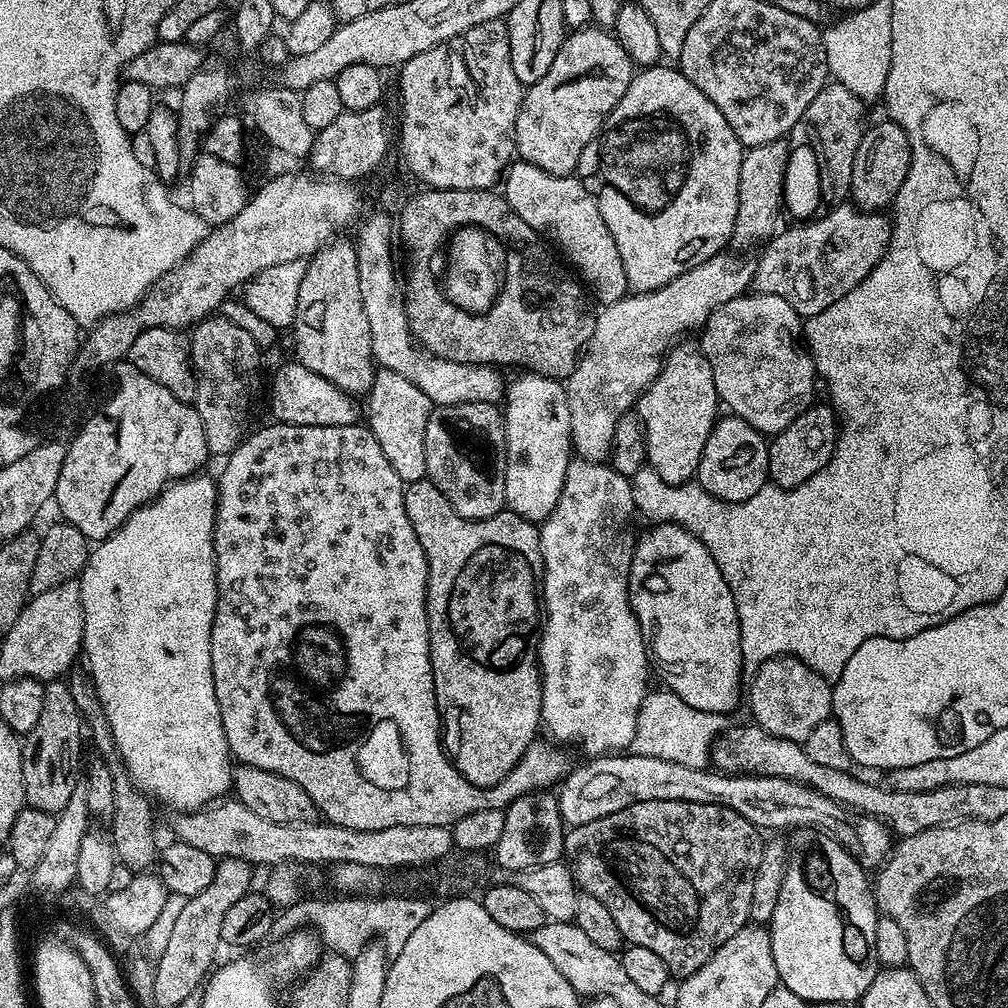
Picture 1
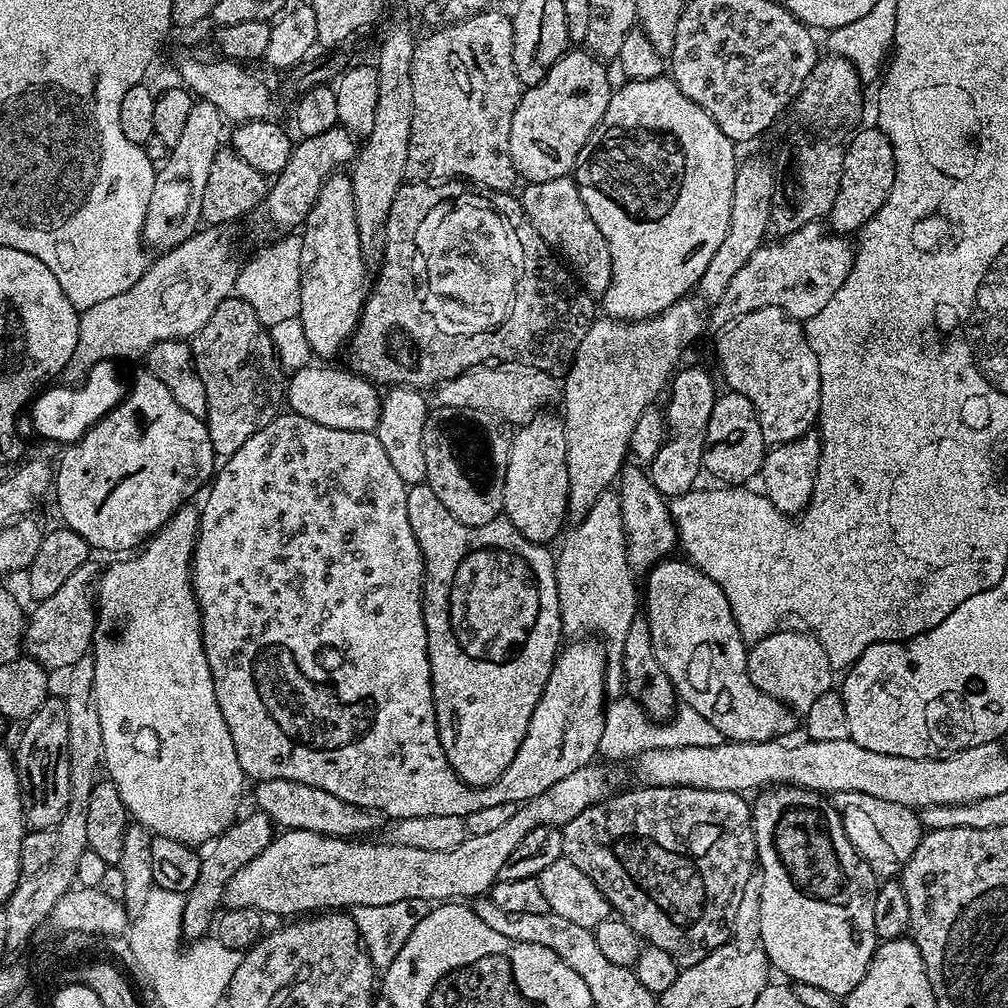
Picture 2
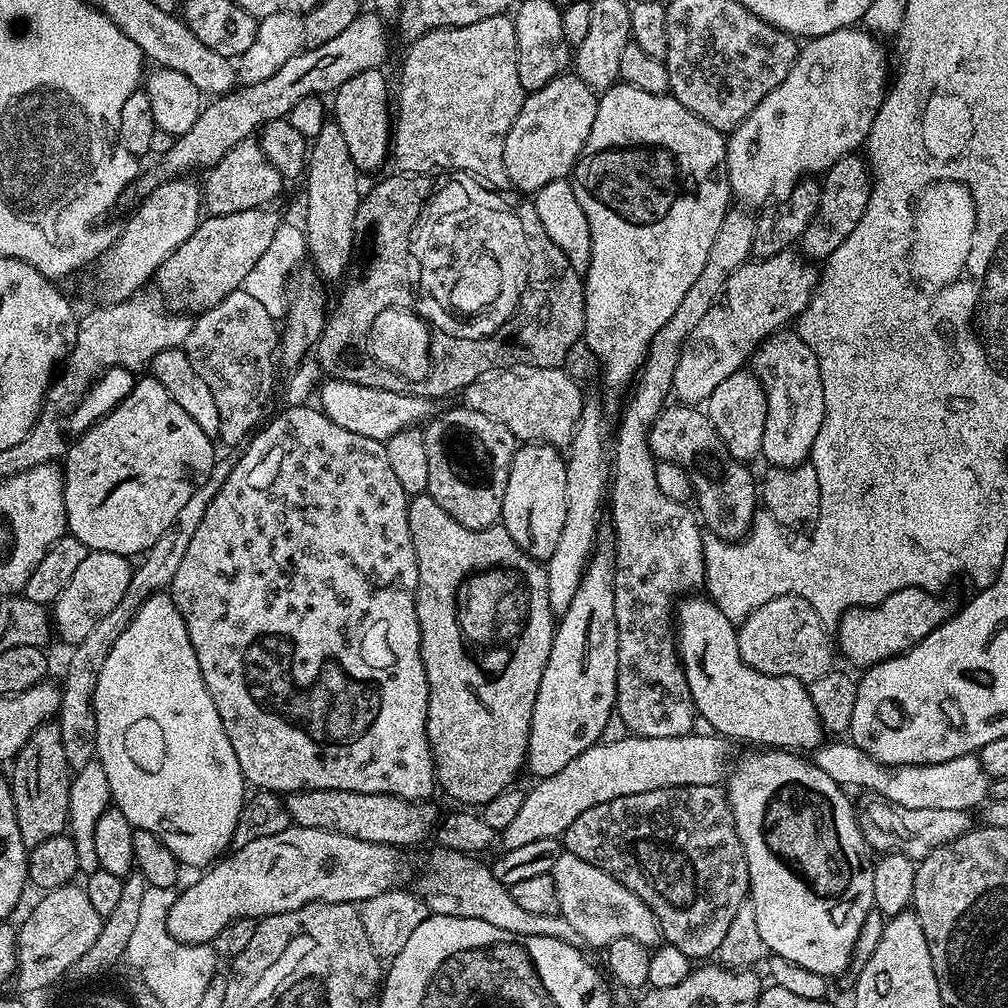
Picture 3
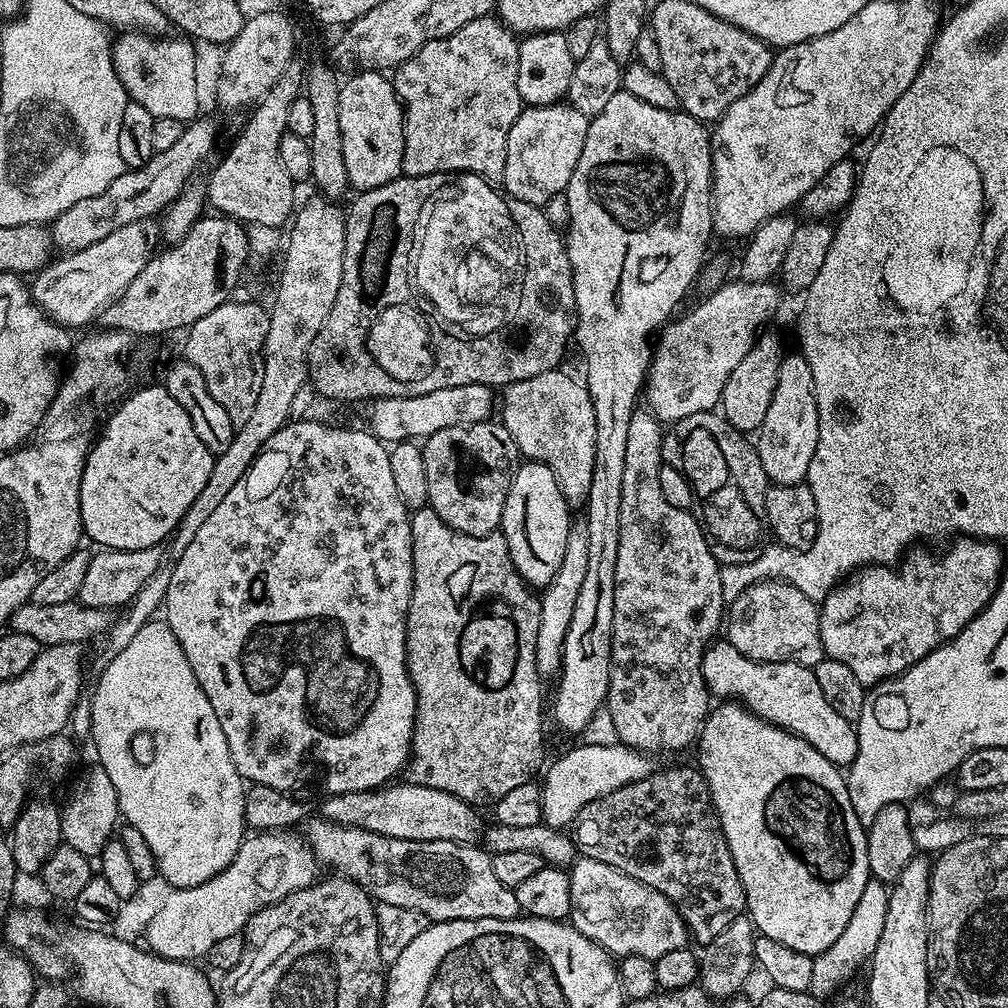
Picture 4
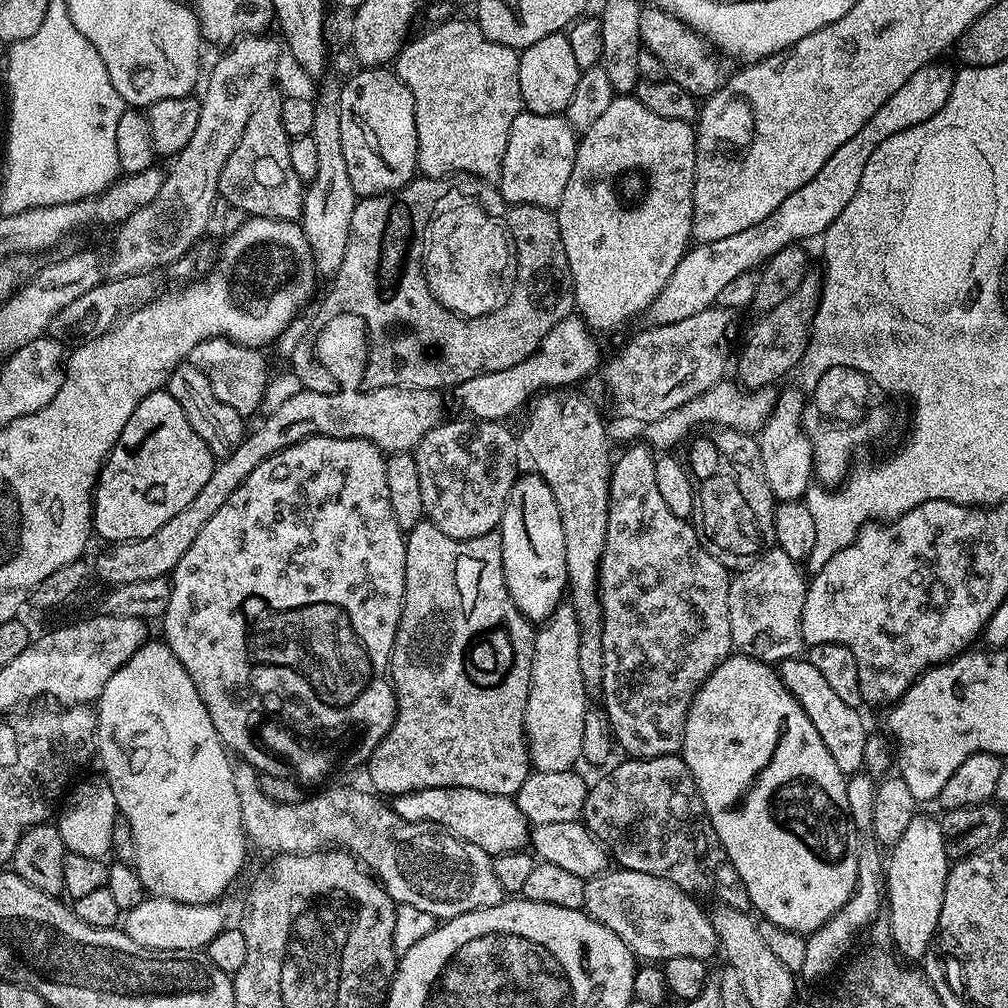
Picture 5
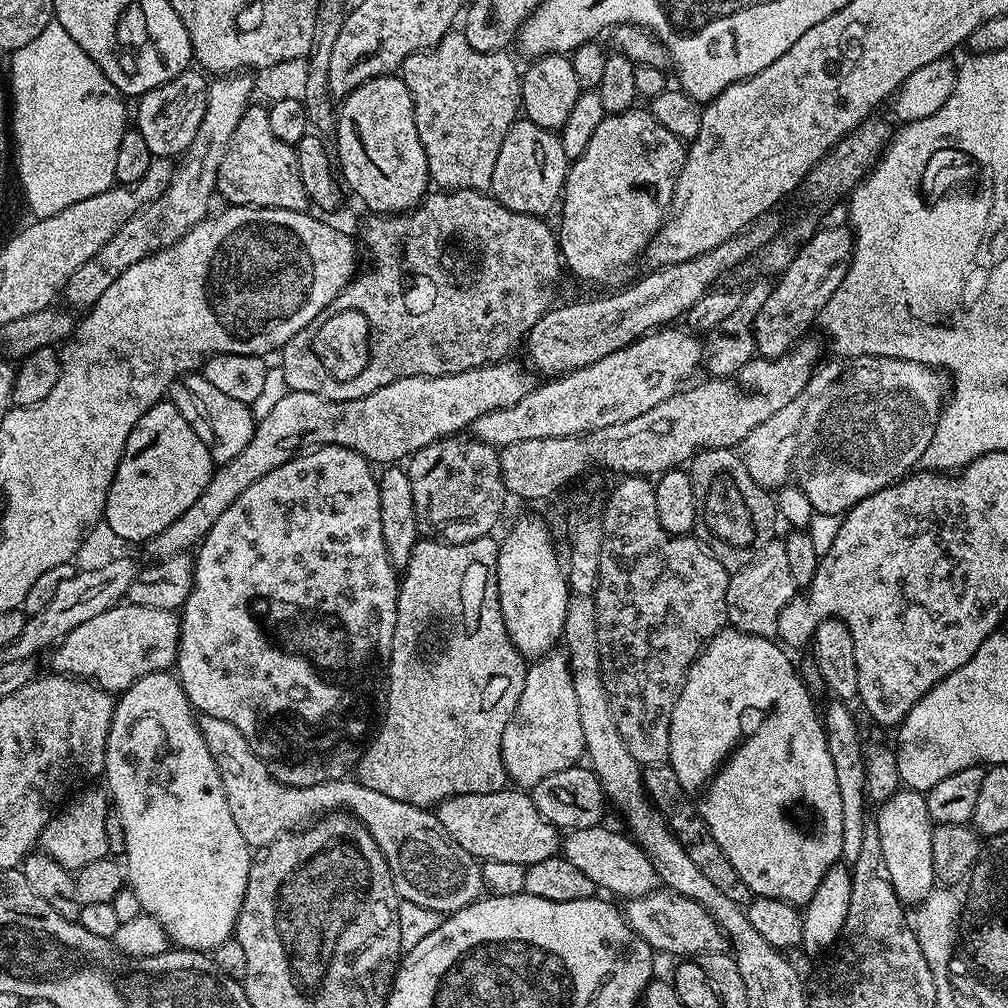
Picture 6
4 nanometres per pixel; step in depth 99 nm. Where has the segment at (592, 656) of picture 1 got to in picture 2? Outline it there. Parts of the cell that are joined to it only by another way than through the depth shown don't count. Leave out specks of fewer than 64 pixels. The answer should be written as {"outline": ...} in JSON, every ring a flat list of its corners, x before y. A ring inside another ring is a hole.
{"outline":[[615,491,603,492,590,506,585,516,579,517,576,529,563,537,564,545,556,556,556,585,558,586,558,602,560,603,560,626,563,635,568,638,584,638,591,634,599,638,604,646,604,655,608,657,604,690,609,697,615,698,625,691,624,686,624,643,626,634,630,634,630,626,638,618,638,584,637,577,628,561,628,537,624,534,622,514,620,513,620,497]]}

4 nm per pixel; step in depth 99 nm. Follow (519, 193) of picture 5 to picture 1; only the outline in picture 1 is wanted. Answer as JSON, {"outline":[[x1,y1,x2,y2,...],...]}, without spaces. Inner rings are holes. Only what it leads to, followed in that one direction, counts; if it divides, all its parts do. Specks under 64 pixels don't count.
{"outline":[[589,26,565,35,554,63,538,82,527,85,516,119,516,151,519,159,546,170,546,174,570,176,582,158,582,150,600,132,604,119,626,94,634,75,632,60,611,31]]}

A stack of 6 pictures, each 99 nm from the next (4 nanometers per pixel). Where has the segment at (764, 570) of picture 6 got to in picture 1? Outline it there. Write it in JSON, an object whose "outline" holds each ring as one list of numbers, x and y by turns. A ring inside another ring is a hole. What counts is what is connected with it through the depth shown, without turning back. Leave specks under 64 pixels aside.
{"outline":[[773,656,761,668,751,673,750,680,752,685,749,688,747,685,746,688,746,708,748,704,749,710,752,711,751,719,771,736,802,742,810,738,818,722,832,716,832,684,822,679,814,669,797,660,795,656]]}

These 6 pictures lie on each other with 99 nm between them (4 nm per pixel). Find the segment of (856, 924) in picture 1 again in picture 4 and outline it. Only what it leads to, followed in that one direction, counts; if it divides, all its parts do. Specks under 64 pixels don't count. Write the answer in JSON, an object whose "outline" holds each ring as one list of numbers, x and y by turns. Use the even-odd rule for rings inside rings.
{"outline":[[720,702,720,704,711,709,708,713,708,719,704,721,704,729,700,731,700,739,695,745,694,753,700,761,698,767,704,781,708,784,708,789,712,795,712,805,716,807,716,813,720,819,722,830,726,834,726,842,730,846,730,854,734,858,734,866,738,866,738,878,742,878,742,886,744,887,744,903,746,905,747,915,750,917,755,931,766,938,774,938,774,942,782,942,782,946,790,946,790,950,798,950,802,954,814,957,826,951,830,946,834,946,834,942,841,936,842,930,846,930,846,922,850,922,850,914,854,914,854,906,858,906,858,898,862,898,862,890,866,890,870,883,870,873,868,870,868,859,866,858,866,842,868,834,865,825,862,823,862,817,854,814,854,806,850,806,850,794,848,793,848,782,845,773,841,771,837,765,830,762,830,758,822,758,822,754,818,754,818,750,814,750,814,746,810,746,810,742,806,742,801,736,797,736,795,732,780,728,776,724,770,723,768,720,762,720,759,716,755,716,753,712,748,711,740,702]]}

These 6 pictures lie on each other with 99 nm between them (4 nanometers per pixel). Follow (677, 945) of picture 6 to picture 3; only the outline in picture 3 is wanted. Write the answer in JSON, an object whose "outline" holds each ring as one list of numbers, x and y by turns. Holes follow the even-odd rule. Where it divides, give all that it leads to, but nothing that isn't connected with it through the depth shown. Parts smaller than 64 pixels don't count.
{"outline":[[564,850,561,851,558,862,554,862,550,874,554,878,554,887,558,889,559,915,564,916,566,922,574,926,574,930,578,930,585,945,593,944,604,950,618,938,634,938,634,942,649,946,661,943,660,924,654,918,650,906,646,906,646,902,642,902,638,894,622,886,622,882,618,882,598,866,582,862,582,858]]}

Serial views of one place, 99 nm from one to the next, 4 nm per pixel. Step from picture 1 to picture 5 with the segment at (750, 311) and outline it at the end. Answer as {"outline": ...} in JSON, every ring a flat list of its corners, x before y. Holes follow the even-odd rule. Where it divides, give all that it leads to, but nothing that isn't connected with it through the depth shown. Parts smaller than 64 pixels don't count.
{"outline":[[799,387,783,388,779,389,776,405,768,421,758,432,762,466,766,470,766,482,770,482,770,490,777,501,803,501,814,480,812,443,803,422,806,396]]}

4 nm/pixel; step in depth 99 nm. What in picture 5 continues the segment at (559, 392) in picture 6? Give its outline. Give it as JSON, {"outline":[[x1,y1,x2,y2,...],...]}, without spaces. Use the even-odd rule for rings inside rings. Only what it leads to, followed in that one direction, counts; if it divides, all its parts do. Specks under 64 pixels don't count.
{"outline":[[713,306,702,310,698,314,693,314,691,318,682,318,682,322,670,322,669,324,657,324,649,327,649,332,640,332,624,350,613,360,612,365,608,368,608,388,612,391,612,400,616,403,616,408,628,420,641,420,641,425,647,426,653,424,658,418,662,418,666,414,670,414,672,410,678,410,680,406,686,406,686,402,690,402,694,398,701,396,706,390,710,390,714,385,719,384,725,379,727,370,730,368,730,360,728,364,728,339,735,334,736,328,732,325,733,313,729,309]]}

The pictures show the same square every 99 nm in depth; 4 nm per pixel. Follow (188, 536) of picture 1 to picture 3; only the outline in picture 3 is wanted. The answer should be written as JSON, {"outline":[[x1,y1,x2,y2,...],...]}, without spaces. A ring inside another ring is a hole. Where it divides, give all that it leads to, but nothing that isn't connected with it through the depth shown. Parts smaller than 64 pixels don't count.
{"outline":[[157,594,150,597,136,611,130,626,118,634,110,654,106,654,106,662,102,662,102,670,98,674,98,682,94,690,94,710,98,722,98,742,96,743,96,759,102,762,102,770,106,770,106,779,110,782,112,804,132,823,133,828,150,830,170,849,181,865,203,869,221,859,229,851,234,838,234,826,238,826,238,814,246,799,246,781,238,766,238,754,234,754,234,746,230,746,230,738,226,738,226,730,222,726,222,718,218,718,218,706,214,706,214,698,206,690,206,682,202,678,202,670,198,666,198,658,194,654,194,646,190,646,190,634,186,634,186,622,182,614,178,614,178,606,171,595]]}

